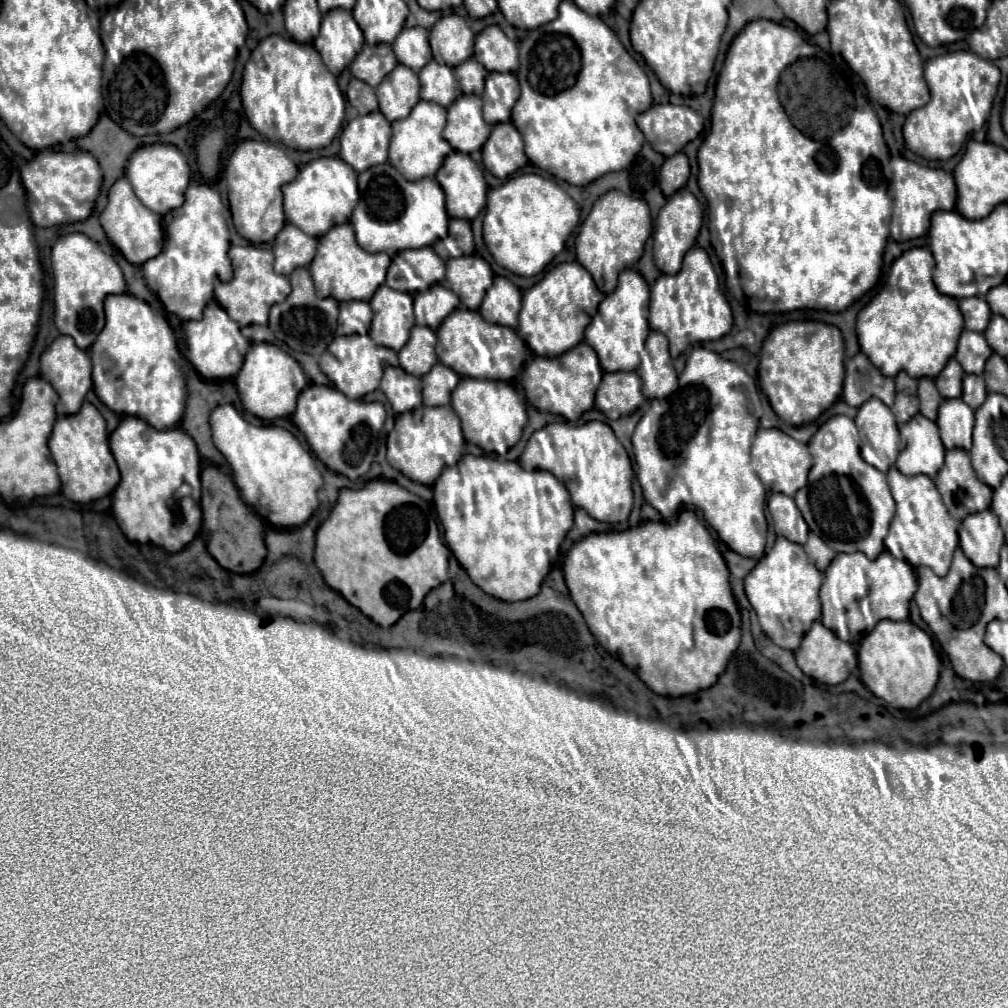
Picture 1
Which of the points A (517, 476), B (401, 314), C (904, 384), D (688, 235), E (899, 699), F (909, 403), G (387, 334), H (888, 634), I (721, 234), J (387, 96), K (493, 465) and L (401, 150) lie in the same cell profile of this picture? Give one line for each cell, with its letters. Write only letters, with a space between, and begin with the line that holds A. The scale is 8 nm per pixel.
A K
B G
C
D
E H
F
I
J
L

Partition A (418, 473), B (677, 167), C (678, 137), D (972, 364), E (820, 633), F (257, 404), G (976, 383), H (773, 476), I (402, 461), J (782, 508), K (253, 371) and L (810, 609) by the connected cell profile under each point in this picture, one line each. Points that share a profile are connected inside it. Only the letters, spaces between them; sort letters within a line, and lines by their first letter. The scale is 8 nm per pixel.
A I
B
C
D
E
F K
G
H
J
L

